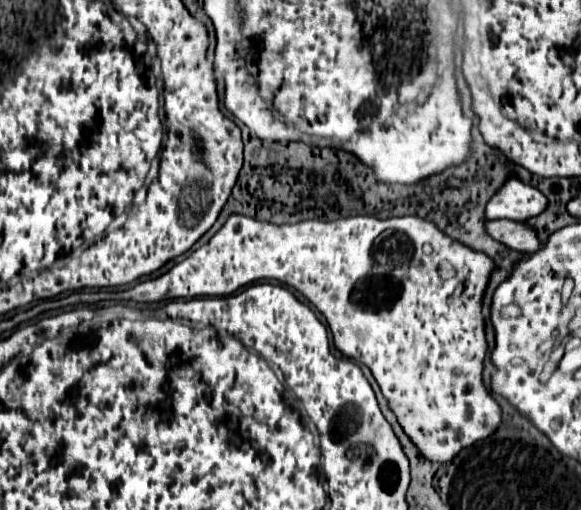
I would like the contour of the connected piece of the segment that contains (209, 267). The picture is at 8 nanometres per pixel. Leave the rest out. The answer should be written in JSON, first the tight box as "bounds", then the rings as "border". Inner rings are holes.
{"bounds":[124,215,502,463],"border":[[[230,215],[224,227],[206,245],[154,281],[134,285],[124,293],[124,299],[156,303],[162,299],[224,297],[258,279],[276,279],[292,285],[326,317],[334,347],[344,357],[372,371],[392,413],[418,447],[420,455],[428,461],[450,463],[460,449],[490,437],[502,425],[502,409],[482,381],[484,357],[488,351],[482,299],[494,269],[496,265],[486,253],[460,245],[460,241],[442,233],[432,221],[420,217],[376,219],[356,215],[336,221],[302,221],[278,227],[244,215]],[[440,261],[450,261],[456,269],[456,277],[442,279],[438,273]],[[378,289],[390,291],[390,297],[378,299]]]}

